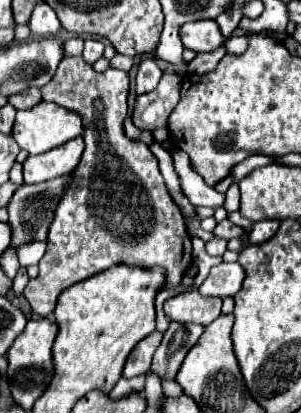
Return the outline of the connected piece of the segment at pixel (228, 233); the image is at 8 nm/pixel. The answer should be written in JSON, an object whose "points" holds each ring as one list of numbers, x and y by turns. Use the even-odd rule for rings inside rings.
{"points":[[223,219,223,221,217,223,217,227,213,229,213,235,215,235,215,237,221,237,221,239,225,239,225,241,235,239,235,237,241,237,241,233,243,233,243,229,239,229,237,225,233,225,229,219]]}

